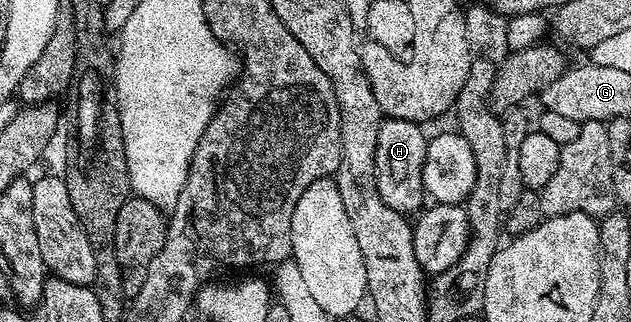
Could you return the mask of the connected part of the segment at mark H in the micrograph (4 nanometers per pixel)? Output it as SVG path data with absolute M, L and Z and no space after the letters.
M383 118L380 125L380 133L376 137L376 157L374 158L374 184L380 193L380 197L392 209L403 213L418 213L423 210L424 192L422 189L422 166L424 165L424 157L426 156L426 145L428 135L422 132L423 128L412 121L404 121L403 119Z

